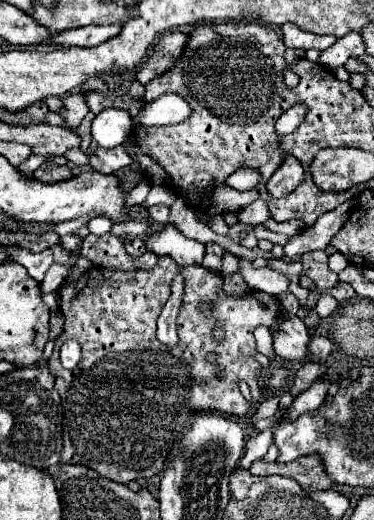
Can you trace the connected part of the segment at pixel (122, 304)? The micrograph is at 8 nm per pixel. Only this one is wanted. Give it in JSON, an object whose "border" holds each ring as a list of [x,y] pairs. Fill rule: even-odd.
{"border":[[[161,257],[157,259],[157,265],[149,271],[111,271],[111,269],[103,269],[103,267],[93,267],[89,269],[87,273],[83,273],[83,277],[77,281],[77,283],[63,283],[61,289],[59,289],[59,307],[61,307],[61,313],[65,317],[65,327],[63,327],[63,333],[59,335],[59,339],[55,341],[55,351],[49,359],[49,367],[51,367],[51,373],[55,375],[55,389],[59,391],[61,395],[61,401],[63,401],[63,455],[61,455],[61,463],[71,463],[71,465],[85,465],[93,471],[97,471],[101,477],[105,479],[111,479],[111,481],[117,481],[117,483],[129,483],[129,481],[135,481],[135,479],[149,479],[149,477],[155,477],[157,473],[161,473],[167,465],[167,459],[173,451],[173,447],[177,445],[177,435],[183,435],[189,427],[191,427],[191,417],[193,417],[193,411],[219,411],[219,413],[225,413],[225,415],[245,415],[251,407],[251,403],[255,403],[259,397],[261,397],[261,389],[257,387],[257,381],[259,381],[259,371],[261,371],[261,365],[255,361],[255,337],[253,337],[253,331],[257,325],[267,325],[269,329],[277,327],[277,321],[283,313],[277,297],[273,295],[265,295],[261,291],[251,291],[243,297],[227,297],[223,293],[223,279],[219,273],[211,273],[207,271],[205,267],[201,265],[191,265],[191,267],[175,267],[175,261],[171,261],[169,257]],[[181,273],[185,277],[185,301],[181,303],[181,309],[179,309],[179,317],[177,317],[177,333],[179,333],[179,339],[181,339],[181,347],[167,347],[163,343],[157,341],[157,317],[161,315],[161,309],[163,305],[167,303],[169,295],[171,295],[171,283],[175,279],[175,275]],[[213,301],[213,307],[211,307],[211,313],[205,315],[199,307],[201,303],[209,303],[211,305]],[[215,321],[221,321],[225,325],[225,341],[215,341],[213,339],[213,325]],[[69,339],[75,339],[79,345],[81,345],[81,351],[83,351],[83,357],[79,361],[79,365],[75,369],[63,369],[61,361],[59,361],[59,349],[63,345],[63,341],[69,341]],[[207,353],[215,353],[217,357],[217,365],[225,371],[225,377],[223,379],[217,379],[215,377],[215,367],[211,367],[211,363],[207,361]],[[239,381],[247,381],[249,389],[251,389],[251,397],[253,401],[245,401],[245,397],[241,395],[239,391]]]}

